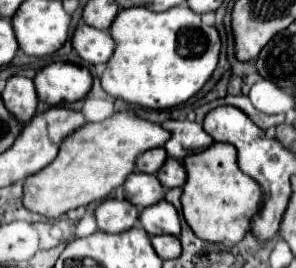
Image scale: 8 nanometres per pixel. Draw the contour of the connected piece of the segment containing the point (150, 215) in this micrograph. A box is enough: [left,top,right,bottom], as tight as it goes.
[140,201,180,237]

